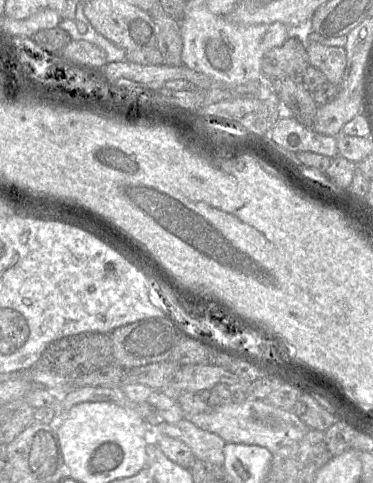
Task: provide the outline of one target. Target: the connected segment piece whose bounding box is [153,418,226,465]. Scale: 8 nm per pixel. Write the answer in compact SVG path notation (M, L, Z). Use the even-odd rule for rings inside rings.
M186 418L175 423L162 423L153 429L153 433L183 441L196 459L216 465L224 463L226 441L215 433L199 428Z

